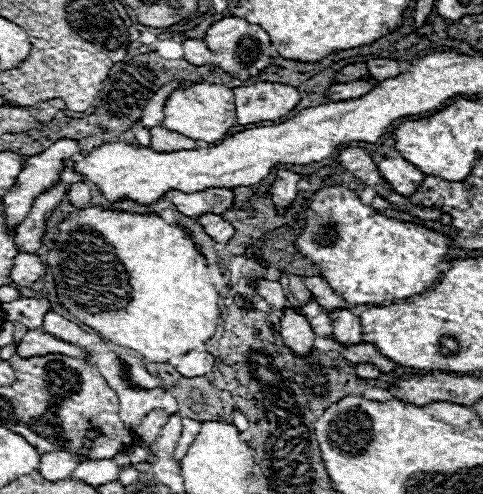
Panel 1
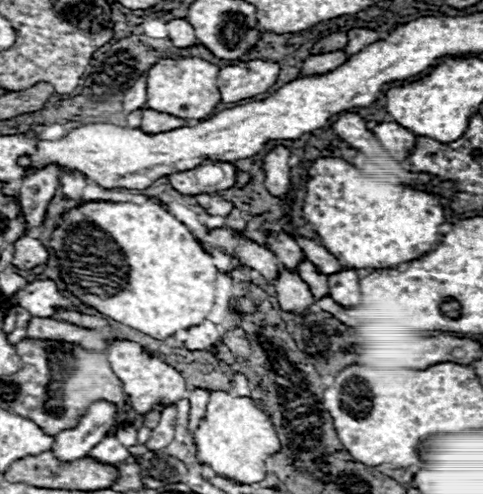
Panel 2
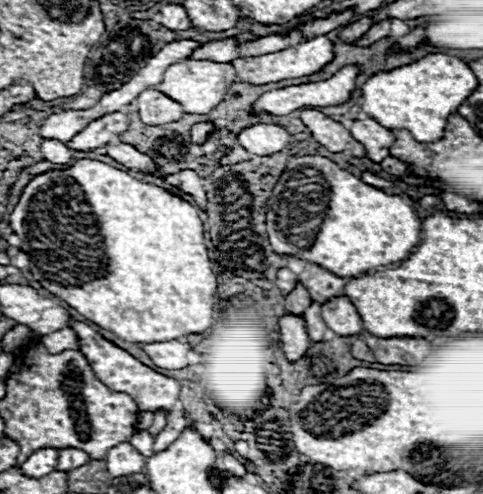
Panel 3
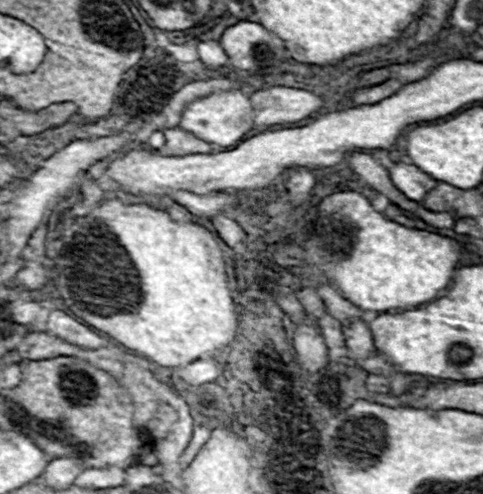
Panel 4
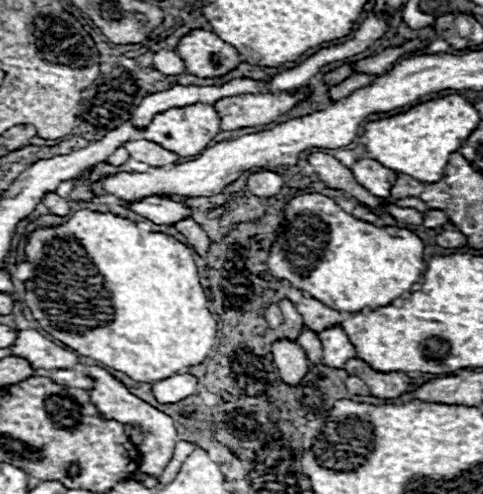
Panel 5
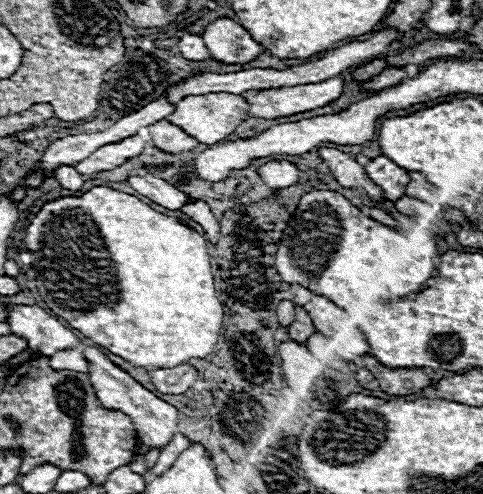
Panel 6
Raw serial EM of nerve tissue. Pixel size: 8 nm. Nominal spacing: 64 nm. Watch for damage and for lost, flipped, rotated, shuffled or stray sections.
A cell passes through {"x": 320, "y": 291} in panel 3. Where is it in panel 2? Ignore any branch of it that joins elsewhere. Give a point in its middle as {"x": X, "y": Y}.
{"x": 327, "y": 264}

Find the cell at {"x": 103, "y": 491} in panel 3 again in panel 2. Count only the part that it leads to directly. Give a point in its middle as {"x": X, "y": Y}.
{"x": 128, "y": 475}

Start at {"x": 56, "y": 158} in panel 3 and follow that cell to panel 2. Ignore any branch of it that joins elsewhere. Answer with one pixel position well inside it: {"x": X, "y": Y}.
{"x": 73, "y": 184}

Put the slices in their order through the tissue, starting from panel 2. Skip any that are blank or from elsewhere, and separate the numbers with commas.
2, 1, 4, 5, 6, 3

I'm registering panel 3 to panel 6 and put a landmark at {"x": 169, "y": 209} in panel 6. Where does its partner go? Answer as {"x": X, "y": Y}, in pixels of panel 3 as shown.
{"x": 159, "y": 181}

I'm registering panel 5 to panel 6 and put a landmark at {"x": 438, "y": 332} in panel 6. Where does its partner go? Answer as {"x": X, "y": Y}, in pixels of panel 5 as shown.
{"x": 425, "y": 337}

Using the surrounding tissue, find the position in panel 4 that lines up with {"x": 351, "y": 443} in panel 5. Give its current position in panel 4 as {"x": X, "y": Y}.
{"x": 366, "y": 444}

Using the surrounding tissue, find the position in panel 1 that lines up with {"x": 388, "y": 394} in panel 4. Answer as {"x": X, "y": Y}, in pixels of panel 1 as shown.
{"x": 376, "y": 388}

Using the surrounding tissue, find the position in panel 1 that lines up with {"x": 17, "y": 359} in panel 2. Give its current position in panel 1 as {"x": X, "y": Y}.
{"x": 14, "y": 372}

